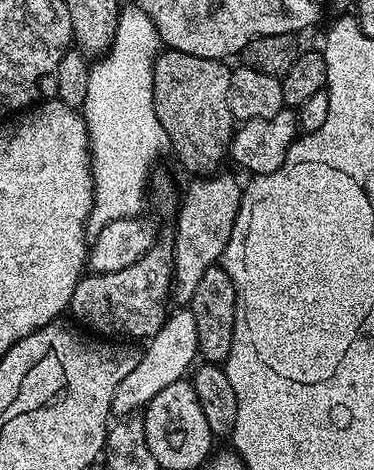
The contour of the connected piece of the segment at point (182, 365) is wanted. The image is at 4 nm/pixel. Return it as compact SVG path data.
M185 306L178 307L175 311L178 312L170 311L166 315L164 326L152 336L150 344L153 345L142 351L139 366L135 366L135 370L131 370L131 374L119 382L113 399L114 417L140 413L149 405L151 398L159 394L159 390L171 386L171 382L186 379L187 373L194 367L199 356L199 330L195 330L195 314Z

